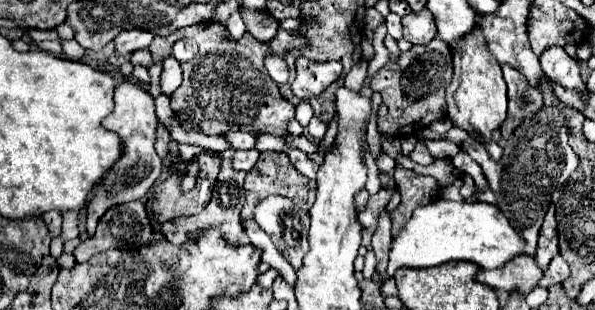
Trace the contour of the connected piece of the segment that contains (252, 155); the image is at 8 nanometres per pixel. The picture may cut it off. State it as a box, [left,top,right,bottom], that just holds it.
[232,148,260,172]

